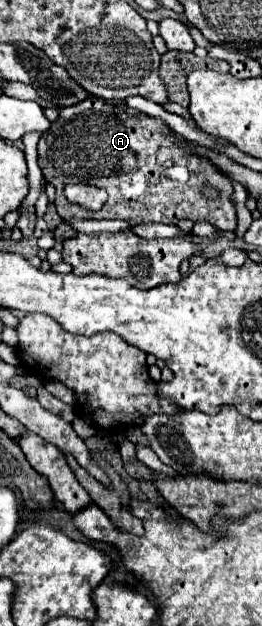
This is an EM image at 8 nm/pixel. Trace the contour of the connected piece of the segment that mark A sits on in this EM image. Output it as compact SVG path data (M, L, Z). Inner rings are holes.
M92 97L60 109L60 117L38 141L38 165L46 181L56 187L54 205L66 223L72 219L122 219L130 225L176 225L180 219L190 219L208 221L220 231L236 231L230 179L210 159L172 141L172 129L162 119L130 109L124 101ZM78 181L94 183L108 191L108 201L100 211L66 203L64 187ZM206 185L214 187L218 197L206 197Z

